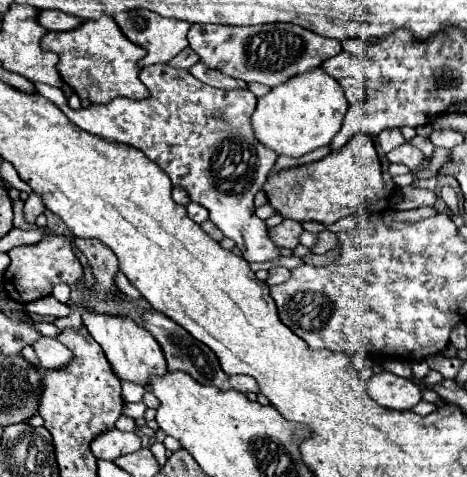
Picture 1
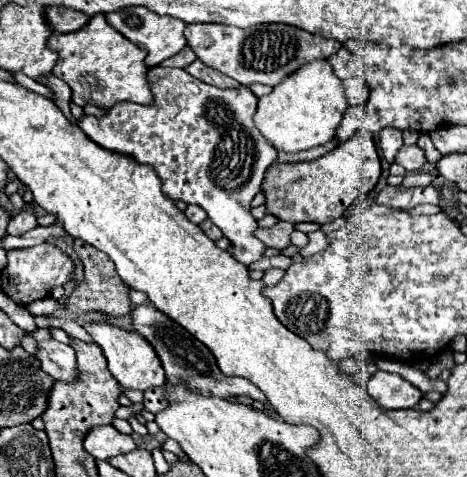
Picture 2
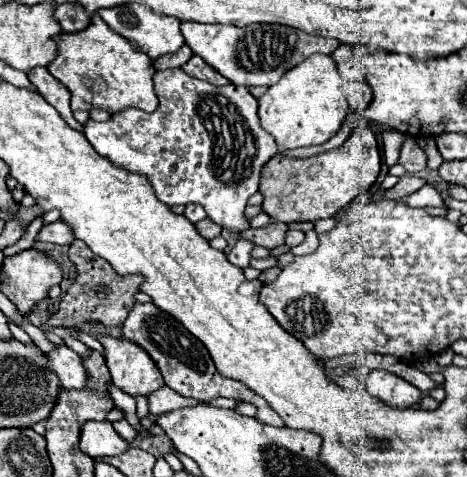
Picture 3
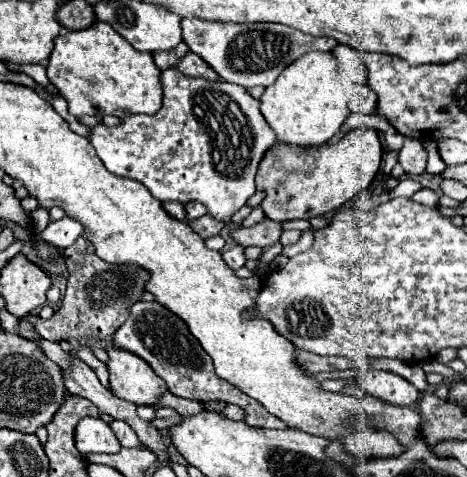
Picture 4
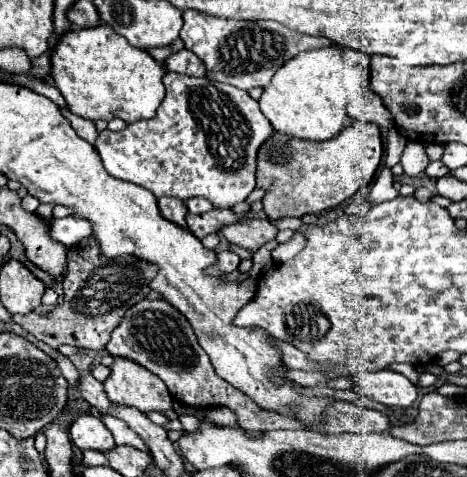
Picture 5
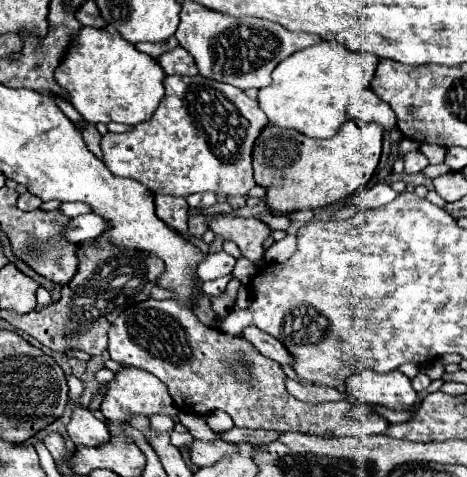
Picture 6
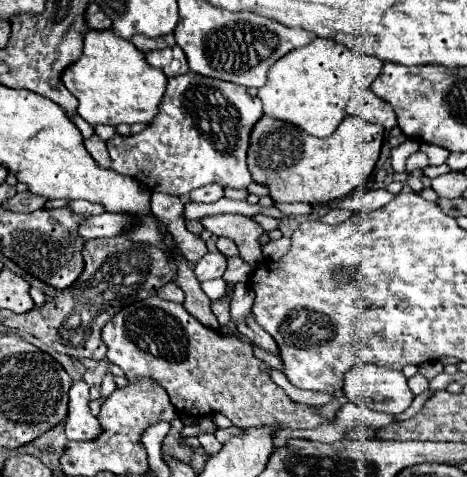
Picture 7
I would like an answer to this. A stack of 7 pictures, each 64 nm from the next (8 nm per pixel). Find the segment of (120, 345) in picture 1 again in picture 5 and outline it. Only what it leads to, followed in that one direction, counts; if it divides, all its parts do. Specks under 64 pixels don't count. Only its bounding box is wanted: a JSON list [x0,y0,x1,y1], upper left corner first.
[104,358,174,412]

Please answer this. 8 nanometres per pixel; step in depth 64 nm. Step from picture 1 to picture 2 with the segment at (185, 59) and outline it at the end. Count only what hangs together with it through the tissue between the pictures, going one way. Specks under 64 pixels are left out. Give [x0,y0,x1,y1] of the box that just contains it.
[162,46,196,68]

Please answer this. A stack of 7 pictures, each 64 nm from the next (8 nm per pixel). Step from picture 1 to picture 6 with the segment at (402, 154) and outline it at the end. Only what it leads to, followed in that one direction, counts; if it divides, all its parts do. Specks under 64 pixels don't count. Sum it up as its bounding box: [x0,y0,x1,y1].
[404,150,428,174]

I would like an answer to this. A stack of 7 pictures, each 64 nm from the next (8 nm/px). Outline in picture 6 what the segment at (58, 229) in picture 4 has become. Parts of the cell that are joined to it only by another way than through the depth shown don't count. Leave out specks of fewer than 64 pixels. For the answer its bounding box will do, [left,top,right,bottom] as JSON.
[64,214,108,244]

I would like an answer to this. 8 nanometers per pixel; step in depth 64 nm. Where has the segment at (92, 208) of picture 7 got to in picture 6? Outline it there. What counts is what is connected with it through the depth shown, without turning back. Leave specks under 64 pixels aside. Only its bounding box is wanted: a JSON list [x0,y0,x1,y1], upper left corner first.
[60,202,92,218]

